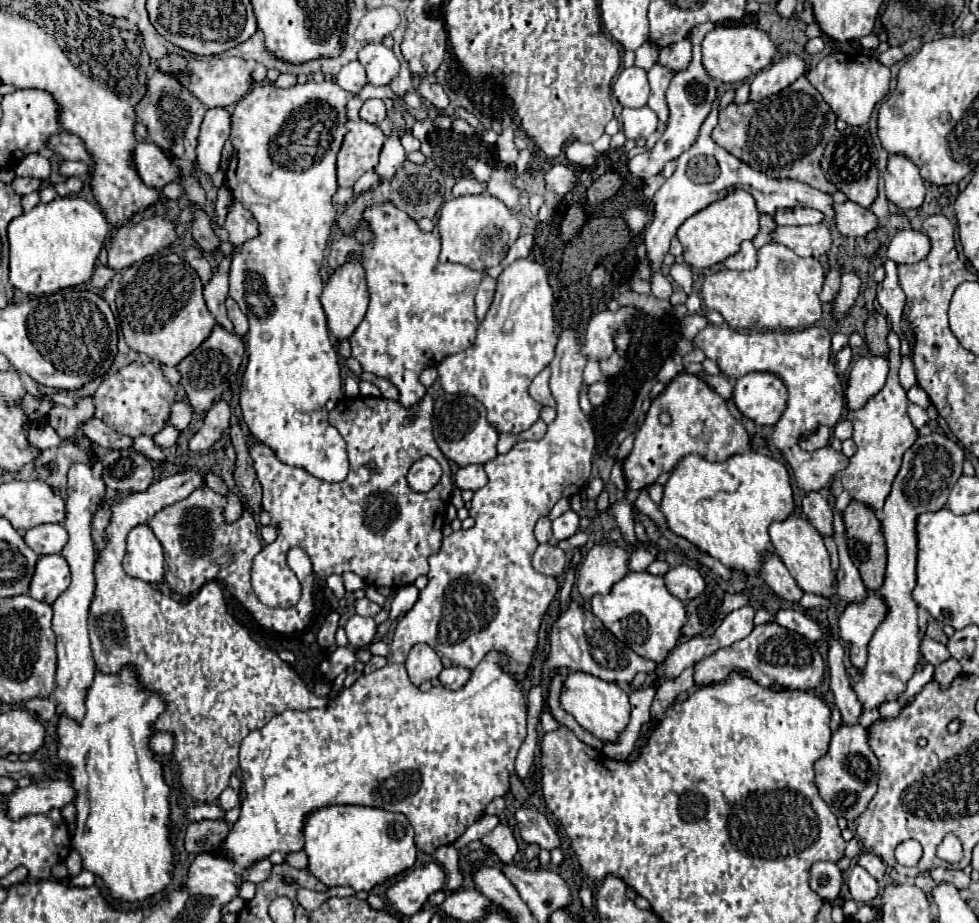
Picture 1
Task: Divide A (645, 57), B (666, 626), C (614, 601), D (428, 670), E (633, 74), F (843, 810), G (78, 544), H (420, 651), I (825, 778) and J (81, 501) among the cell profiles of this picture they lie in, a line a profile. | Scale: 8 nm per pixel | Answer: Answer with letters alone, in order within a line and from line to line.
A
B C
D H
E
F I
G J

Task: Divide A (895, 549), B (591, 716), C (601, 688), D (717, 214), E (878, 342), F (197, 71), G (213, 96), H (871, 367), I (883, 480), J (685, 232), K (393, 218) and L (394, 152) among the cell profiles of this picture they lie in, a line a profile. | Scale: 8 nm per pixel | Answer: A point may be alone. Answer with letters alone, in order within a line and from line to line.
A
B C
D J
E
F G
H
I
K
L

